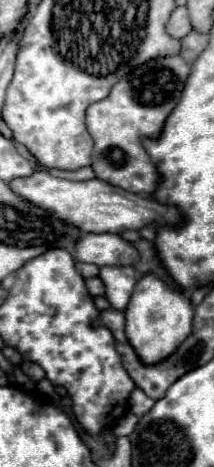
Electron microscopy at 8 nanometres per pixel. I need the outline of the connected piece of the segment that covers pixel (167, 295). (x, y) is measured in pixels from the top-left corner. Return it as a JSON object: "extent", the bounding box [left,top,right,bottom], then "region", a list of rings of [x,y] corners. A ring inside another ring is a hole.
{"extent":[124,273,194,363],"region":[[[148,273],[136,283],[124,315],[126,315],[126,337],[130,345],[136,349],[144,363],[158,363],[172,355],[178,349],[178,345],[190,335],[194,307],[180,289],[170,287],[156,275]]]}

